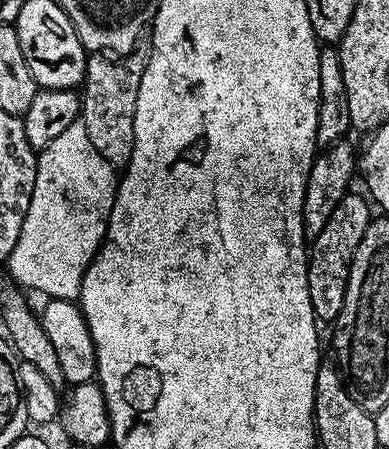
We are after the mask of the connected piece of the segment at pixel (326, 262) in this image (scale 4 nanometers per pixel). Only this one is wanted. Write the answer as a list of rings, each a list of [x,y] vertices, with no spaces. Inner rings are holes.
[[[355,194],[344,196],[342,202],[334,206],[334,214],[330,214],[326,226],[322,226],[318,235],[311,237],[308,289],[310,290],[310,306],[314,310],[317,321],[335,322],[344,305],[352,259],[358,250],[358,242],[362,242],[362,234],[366,234],[370,223],[369,201],[363,195],[361,196],[355,196]]]

